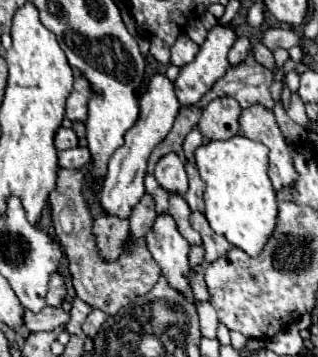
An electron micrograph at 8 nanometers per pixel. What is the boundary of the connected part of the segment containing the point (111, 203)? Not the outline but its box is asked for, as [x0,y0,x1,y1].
[101,74,181,218]

